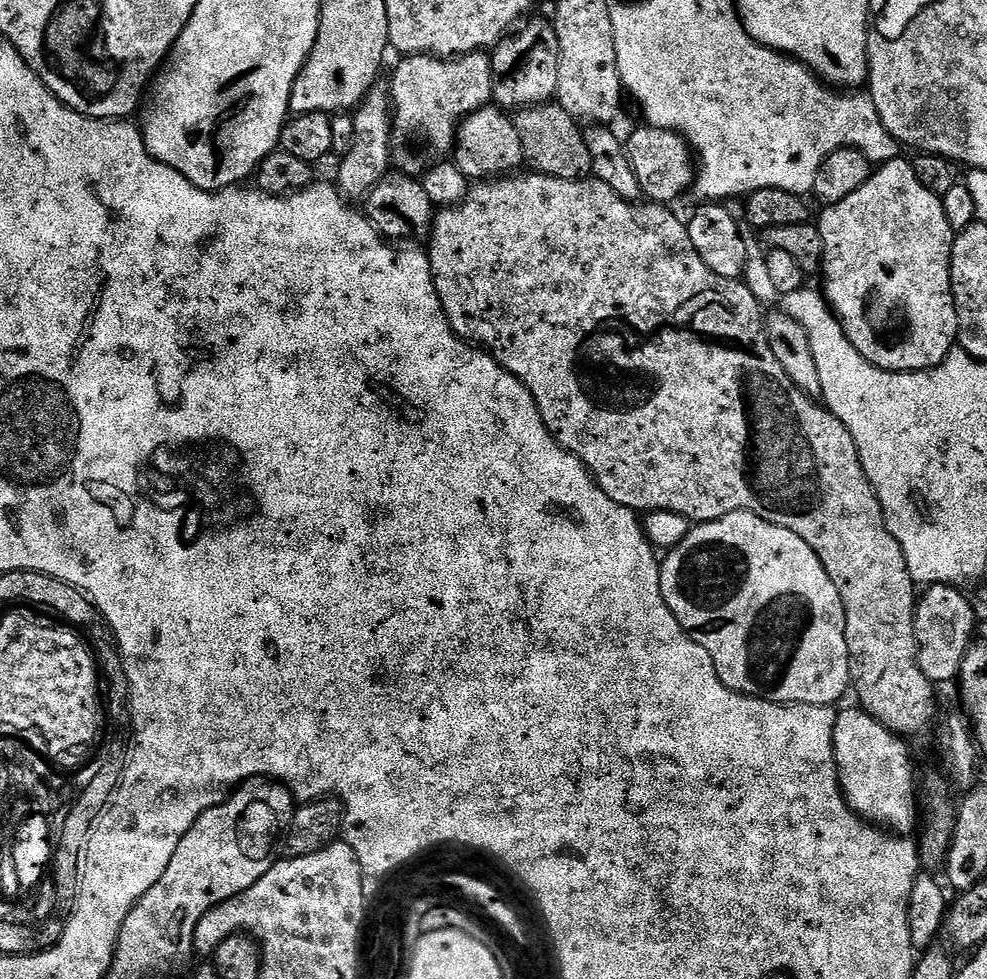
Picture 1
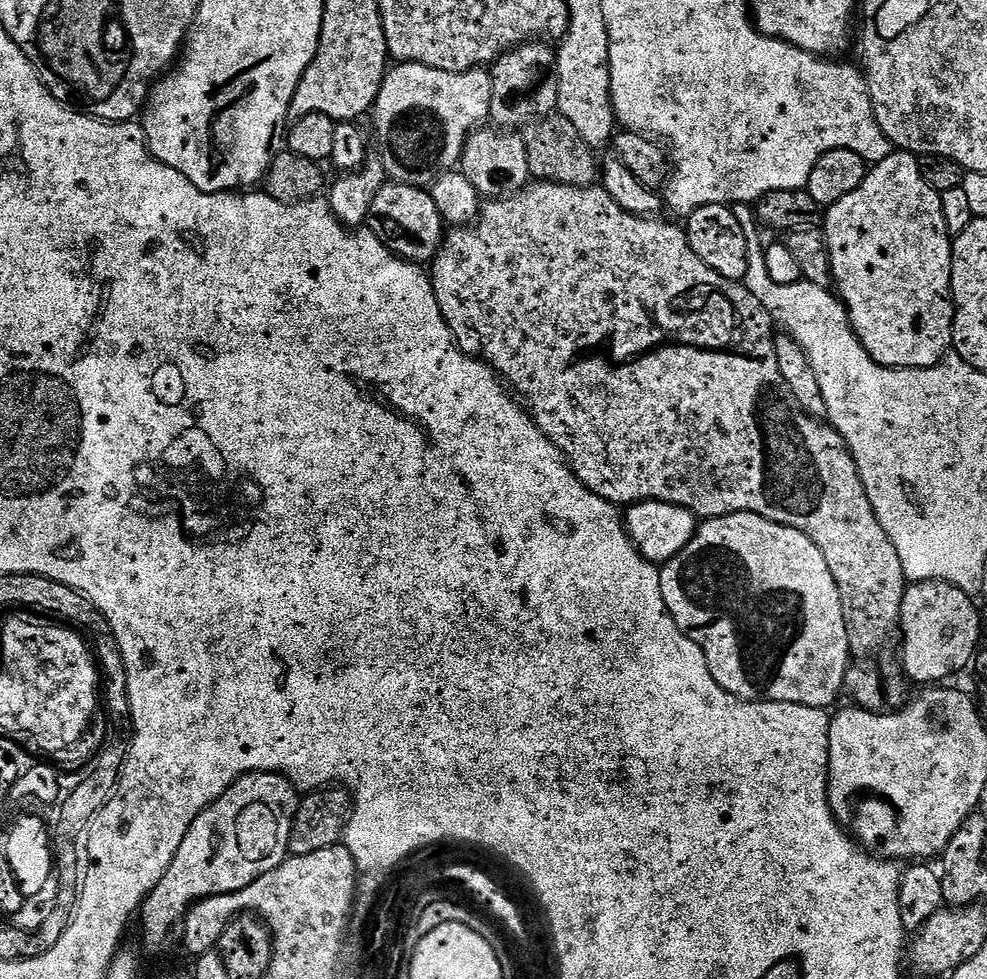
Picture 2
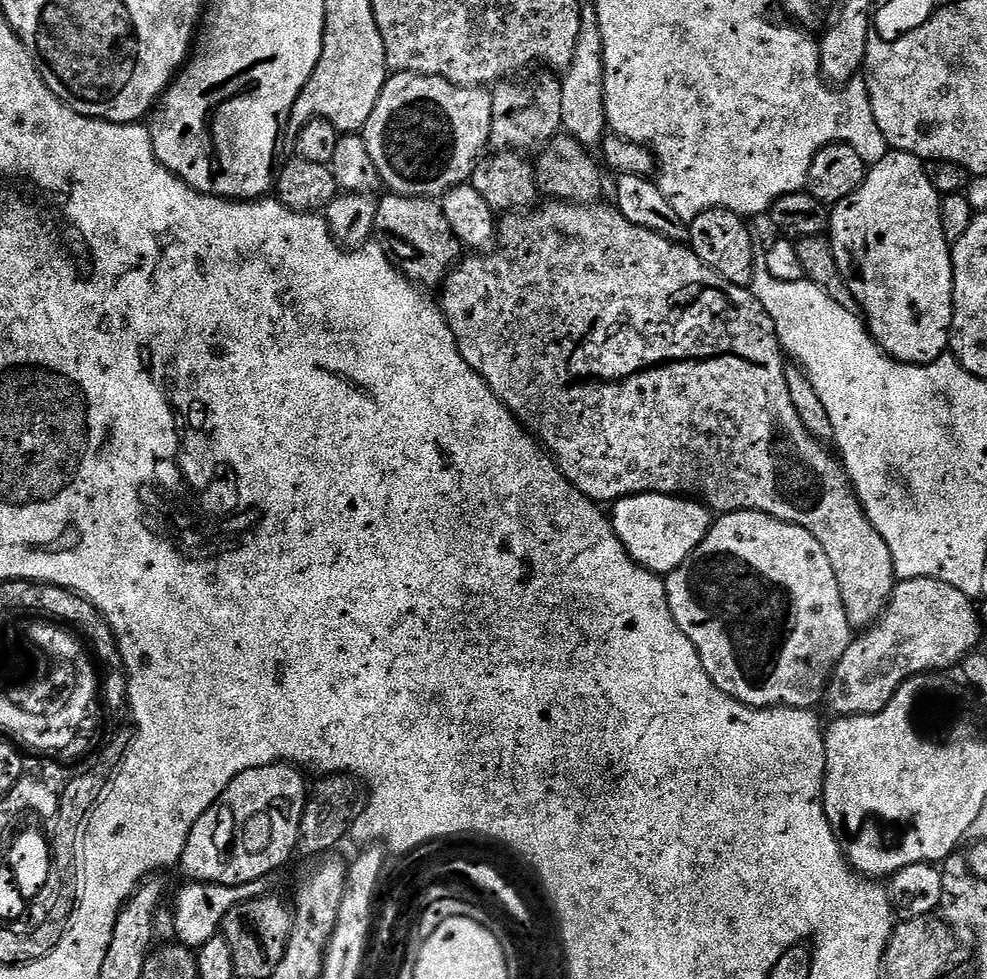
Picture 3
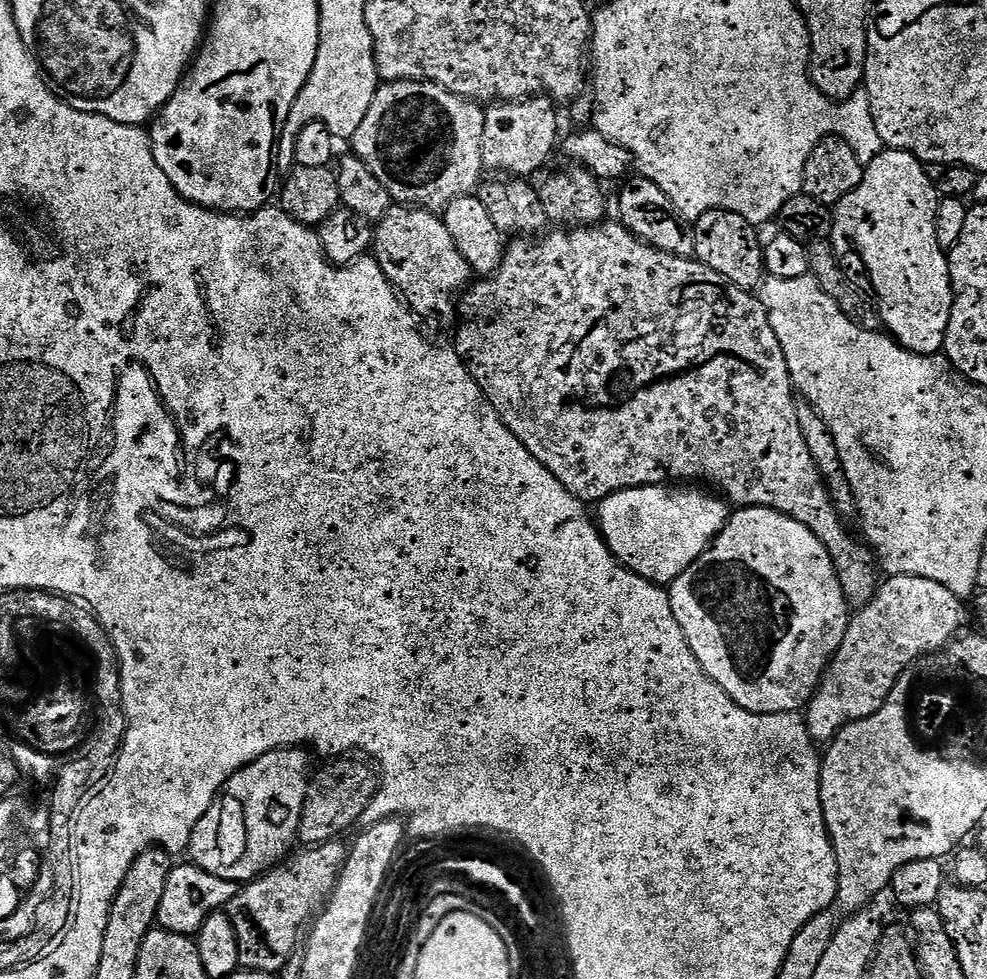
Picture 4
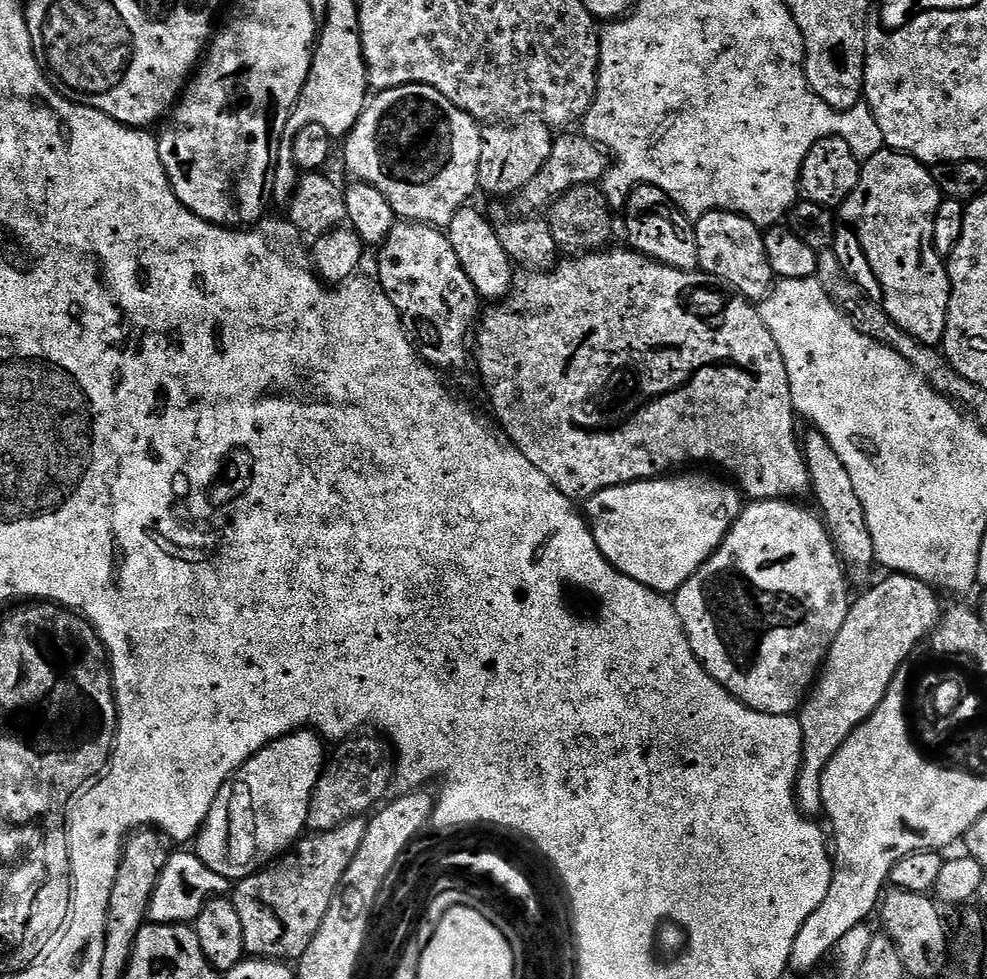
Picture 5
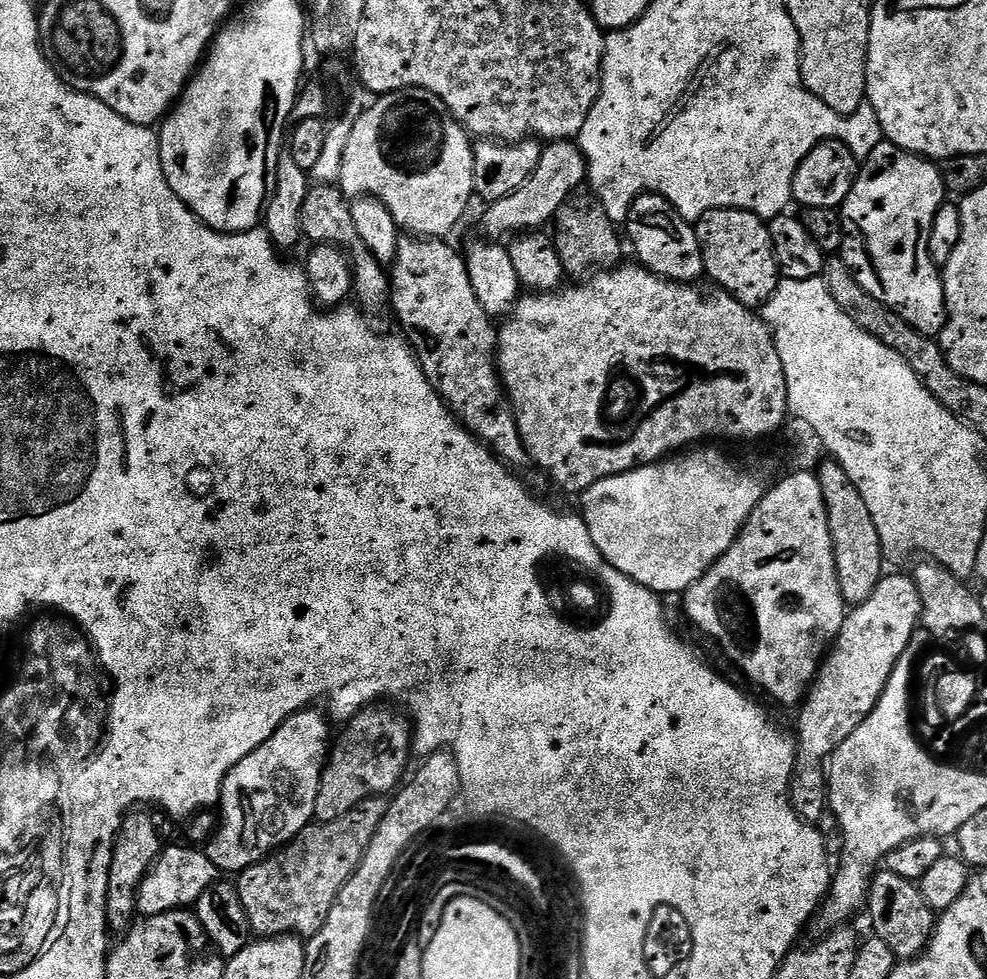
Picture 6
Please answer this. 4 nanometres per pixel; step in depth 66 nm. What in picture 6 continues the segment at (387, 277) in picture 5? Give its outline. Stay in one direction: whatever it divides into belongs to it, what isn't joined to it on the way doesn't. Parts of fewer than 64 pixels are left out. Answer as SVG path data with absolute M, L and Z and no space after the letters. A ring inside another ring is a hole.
M404 238L401 239L397 246L396 260L390 265L390 279L391 279L391 311L396 311L396 316L409 328L412 332L421 332L422 335L428 339L428 344L416 344L414 351L417 360L419 360L422 370L428 375L432 385L436 388L436 393L441 396L444 403L448 405L453 416L468 429L477 439L487 444L492 450L493 456L497 460L504 461L505 464L511 466L513 469L520 470L523 464L529 463L528 451L524 448L524 443L520 437L520 431L516 425L516 415L512 413L512 405L506 399L504 385L500 382L500 369L496 367L496 337L498 335L497 325L494 323L493 317L488 315L486 310L482 310L482 306L478 302L478 294L474 294L474 286L470 286L470 274L468 273L468 265L465 257L460 256L454 249L440 238Z

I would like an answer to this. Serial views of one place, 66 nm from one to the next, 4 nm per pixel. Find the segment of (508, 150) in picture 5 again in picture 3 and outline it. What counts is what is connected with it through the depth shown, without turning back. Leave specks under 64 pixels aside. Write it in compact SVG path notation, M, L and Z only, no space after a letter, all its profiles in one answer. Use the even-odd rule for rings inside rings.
M540 70L533 80L524 78L509 78L497 83L491 89L492 93L492 139L491 147L496 150L515 150L521 154L527 153L527 148L539 149L548 143L553 136L561 131L562 92L563 86L551 71Z

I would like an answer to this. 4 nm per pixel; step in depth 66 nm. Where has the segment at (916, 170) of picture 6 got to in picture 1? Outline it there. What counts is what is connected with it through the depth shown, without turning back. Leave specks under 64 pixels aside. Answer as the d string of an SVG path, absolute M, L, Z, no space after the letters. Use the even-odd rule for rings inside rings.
M897 158L879 165L873 171L871 178L850 198L842 198L842 202L827 205L823 209L820 220L818 216L818 227L822 234L822 246L824 247L824 258L822 261L822 277L824 276L824 288L822 295L828 301L829 308L836 314L840 321L846 338L870 362L874 367L881 368L883 372L925 372L927 368L936 368L948 357L948 351L956 344L956 303L952 293L952 275L950 274L950 262L952 261L952 242L954 233L950 222L946 222L946 210L941 197L935 196L922 182L918 182L918 174L914 174L911 163L904 158Z

